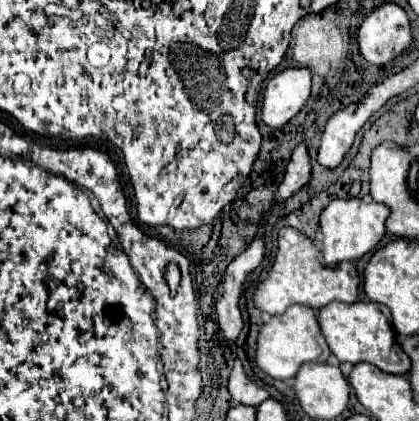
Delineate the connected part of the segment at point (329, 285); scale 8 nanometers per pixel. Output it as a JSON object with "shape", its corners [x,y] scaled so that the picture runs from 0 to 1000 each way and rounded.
{"shape":[[[678,539],[663,553],[663,601],[654,610],[644,648],[606,686],[601,710],[621,739],[644,748],[668,748],[702,720],[735,724],[745,734],[764,734],[788,715],[845,720],[854,710],[854,677],[859,677],[859,658],[850,648],[850,634],[835,620],[792,634],[768,625],[764,587],[745,568],[735,568],[716,549]]]}

